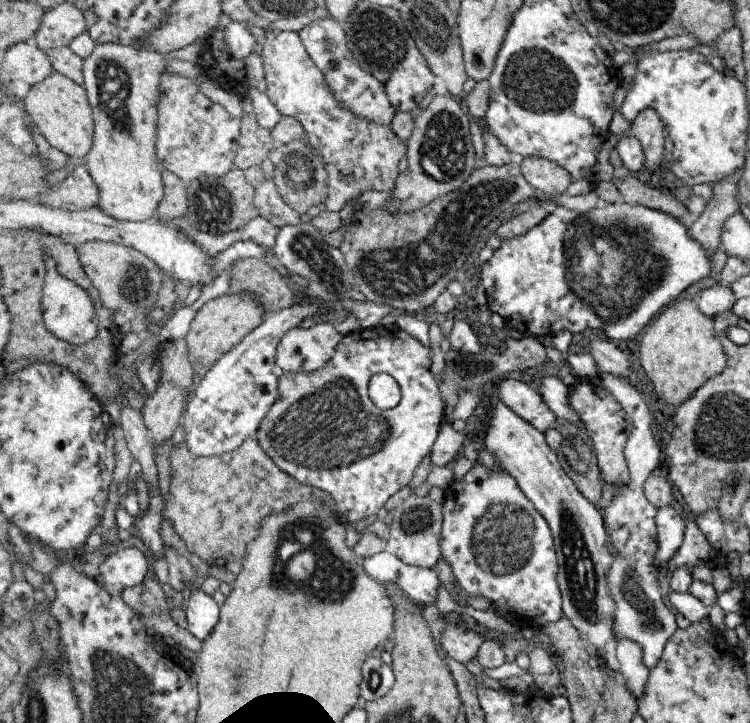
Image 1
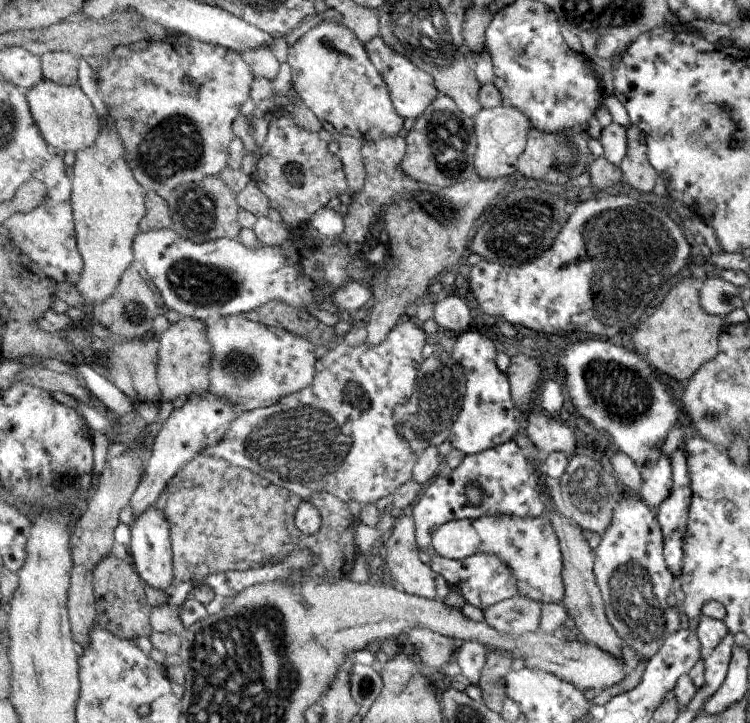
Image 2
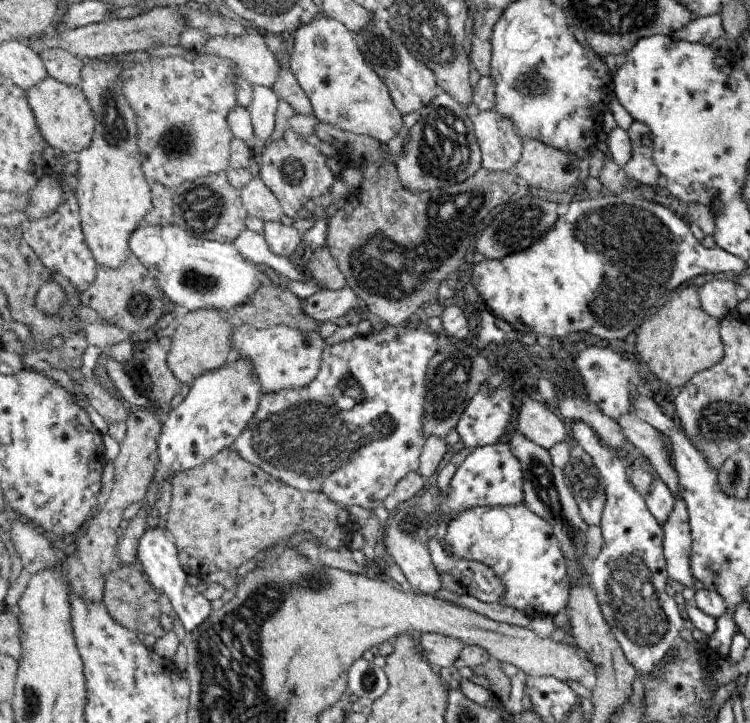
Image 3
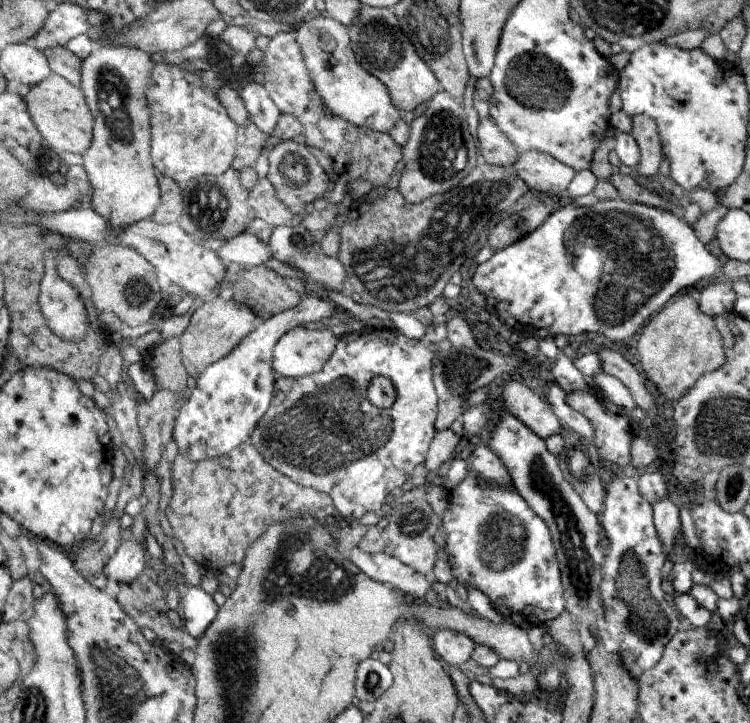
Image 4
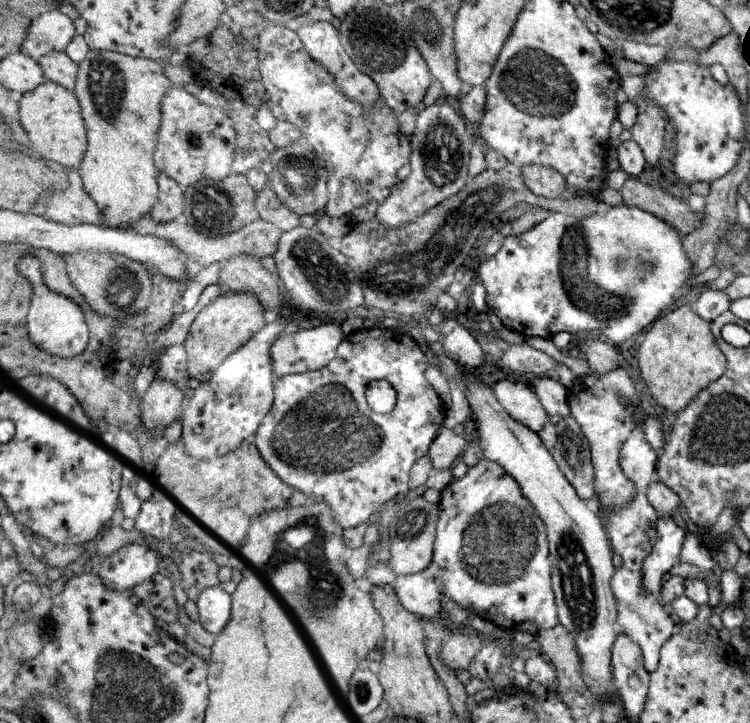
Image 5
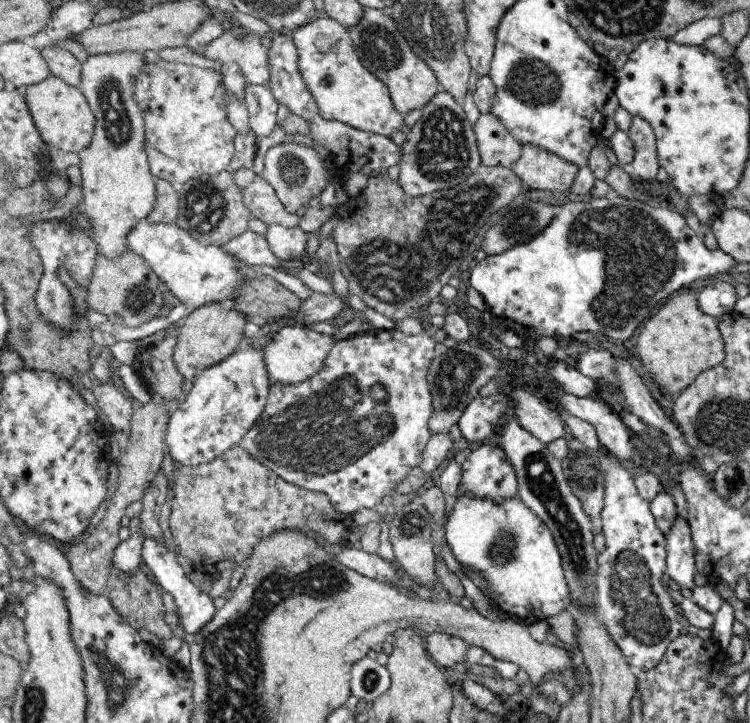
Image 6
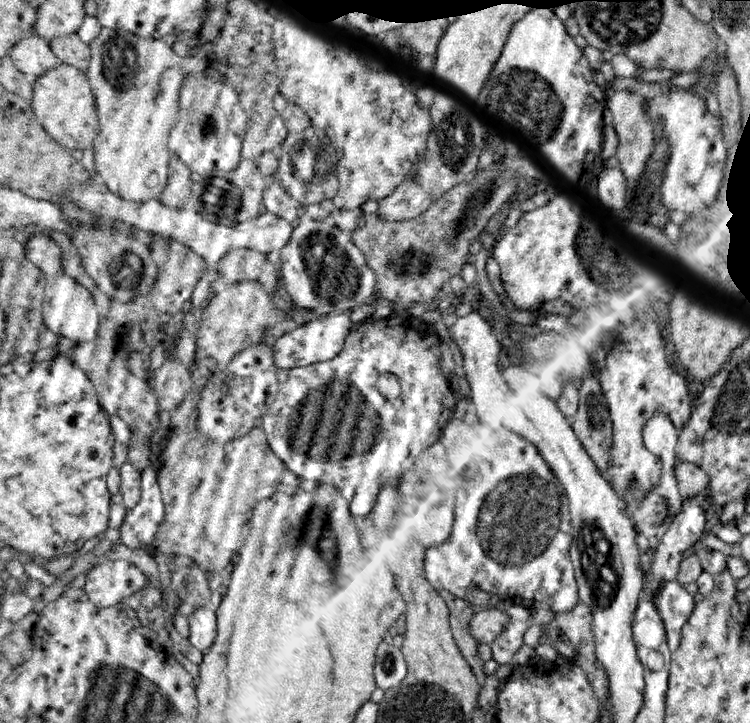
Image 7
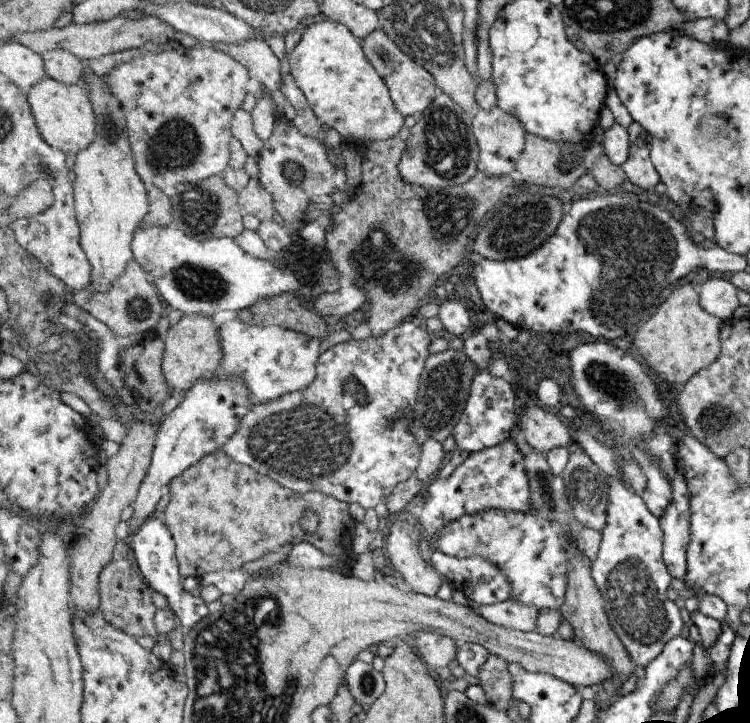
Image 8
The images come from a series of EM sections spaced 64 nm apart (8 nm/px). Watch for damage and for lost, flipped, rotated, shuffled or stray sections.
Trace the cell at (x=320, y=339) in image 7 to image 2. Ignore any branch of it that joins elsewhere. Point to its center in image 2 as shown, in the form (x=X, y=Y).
(x=255, y=365)

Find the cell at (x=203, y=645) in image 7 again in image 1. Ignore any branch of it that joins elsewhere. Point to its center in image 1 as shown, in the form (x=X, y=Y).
(x=204, y=614)

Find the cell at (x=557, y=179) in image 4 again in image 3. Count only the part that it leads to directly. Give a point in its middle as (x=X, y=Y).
(x=543, y=167)

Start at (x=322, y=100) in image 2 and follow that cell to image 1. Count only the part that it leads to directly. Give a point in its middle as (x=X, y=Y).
(x=326, y=41)

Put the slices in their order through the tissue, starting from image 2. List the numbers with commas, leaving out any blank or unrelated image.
2, 8, 3, 6, 4, 1, 5, 7

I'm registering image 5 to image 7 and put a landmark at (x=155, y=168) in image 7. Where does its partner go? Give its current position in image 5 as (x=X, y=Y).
(x=147, y=180)

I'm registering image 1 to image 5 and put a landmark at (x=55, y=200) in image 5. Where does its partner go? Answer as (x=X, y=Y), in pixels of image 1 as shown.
(x=67, y=189)

